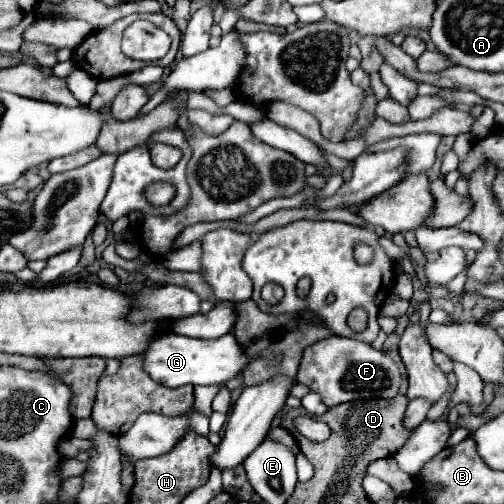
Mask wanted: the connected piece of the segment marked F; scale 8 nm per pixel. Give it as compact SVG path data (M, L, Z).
M332 335L330 339L322 339L304 349L298 383L316 391L326 407L334 407L354 399L392 399L400 391L402 377L396 363L386 353L368 343Z

